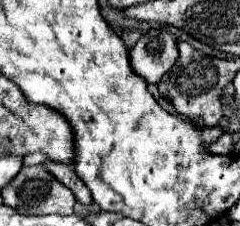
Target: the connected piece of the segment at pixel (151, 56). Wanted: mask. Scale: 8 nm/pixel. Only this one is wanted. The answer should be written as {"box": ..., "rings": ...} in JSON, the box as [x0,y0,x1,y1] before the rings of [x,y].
{"box":[130,29,176,83],"rings":[[[150,29],[130,51],[134,73],[142,75],[148,83],[158,83],[176,59],[176,37],[166,29]]]}

